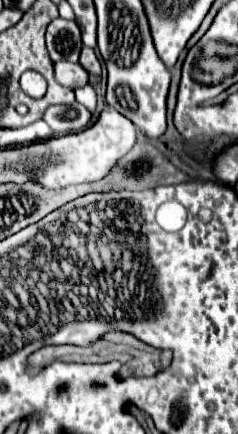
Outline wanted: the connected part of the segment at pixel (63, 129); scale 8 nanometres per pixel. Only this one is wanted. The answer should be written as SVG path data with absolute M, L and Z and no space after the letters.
M80 104L80 110L75 118L66 116L68 110L69 107L62 106L52 106L46 110L44 120L54 130L55 136L77 133L89 127L91 113L83 105Z

